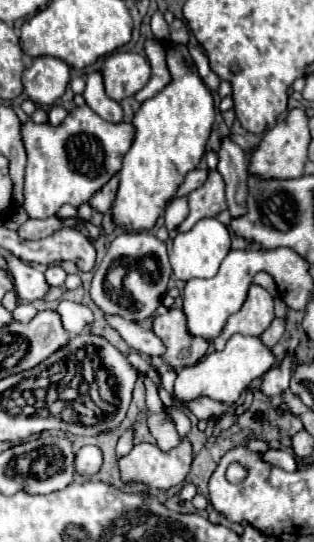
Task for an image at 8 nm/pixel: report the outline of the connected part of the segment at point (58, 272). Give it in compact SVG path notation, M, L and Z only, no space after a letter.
M49 266L45 272L45 280L49 286L63 286L65 278L67 278L67 274L61 266Z

